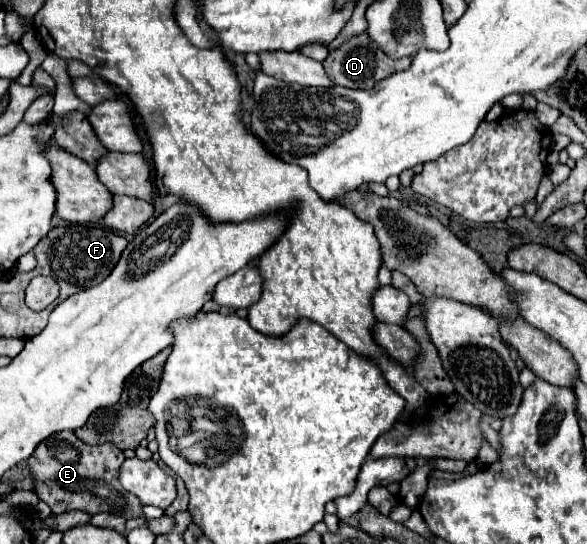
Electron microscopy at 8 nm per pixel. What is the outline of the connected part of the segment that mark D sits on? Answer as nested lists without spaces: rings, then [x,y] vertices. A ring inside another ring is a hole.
[[[362,32],[358,36],[352,36],[348,42],[344,42],[340,48],[332,50],[328,54],[328,58],[324,60],[324,68],[326,68],[326,74],[334,80],[334,84],[338,86],[344,86],[344,88],[372,88],[378,80],[398,72],[398,70],[404,70],[412,64],[412,58],[402,58],[402,60],[392,60],[388,58],[378,46],[376,42],[368,36],[368,32]]]

